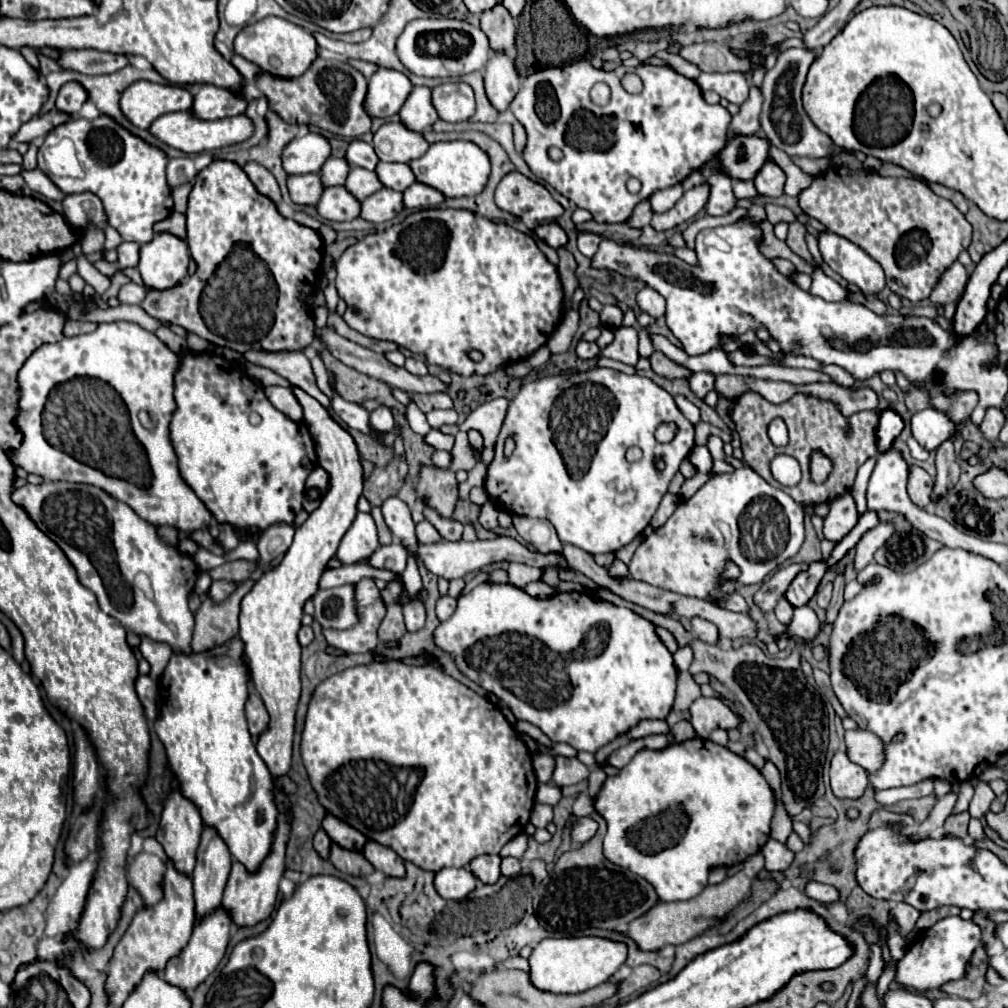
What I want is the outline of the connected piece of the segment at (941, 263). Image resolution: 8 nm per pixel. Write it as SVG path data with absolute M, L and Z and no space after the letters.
M833 166L815 176L811 186L799 192L799 206L807 216L825 224L833 234L843 236L845 240L863 248L881 264L889 290L911 302L929 298L939 274L949 268L957 260L959 252L967 250L971 244L971 224L965 220L965 216L949 200L937 196L927 184L913 178L885 178L867 170Z

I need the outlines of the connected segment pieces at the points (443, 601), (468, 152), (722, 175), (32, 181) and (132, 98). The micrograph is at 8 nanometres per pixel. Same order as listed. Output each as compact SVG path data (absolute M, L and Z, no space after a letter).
M451 596L439 598L439 602L437 602L437 618L439 618L441 622L447 620L447 618L455 612L455 606L457 606L457 600L453 600Z
M465 140L455 142L435 142L429 146L429 150L409 162L409 168L413 170L417 182L427 184L435 190L439 190L445 198L461 198L461 196L475 196L479 194L489 178L489 156L475 144Z
M715 158L711 162L707 162L701 168L703 176L709 182L709 202L707 202L707 214L709 216L721 216L725 212L729 212L731 208L735 208L737 198L733 196L731 190L731 176L727 176L727 172L723 172L723 164Z
M37 168L37 170L23 170L21 172L21 176L25 178L25 182L27 182L27 186L31 188L31 190L35 190L35 192L39 192L39 194L43 194L45 198L49 198L49 200L63 200L63 192Z
M139 80L127 88L121 96L121 112L137 128L149 128L153 120L163 114L189 110L193 96L175 84L153 84Z

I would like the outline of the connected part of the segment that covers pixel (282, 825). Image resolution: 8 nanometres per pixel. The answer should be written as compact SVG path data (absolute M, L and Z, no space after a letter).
M275 790L275 796L277 796L275 800L277 800L277 806L279 806L281 814L279 814L279 828L275 832L275 842L273 842L273 848L271 848L269 856L265 858L265 862L259 866L259 870L255 874L249 874L243 864L235 862L233 868L231 868L231 874L229 874L229 882L227 882L225 894L223 894L223 910L227 910L227 914L233 920L233 924L237 924L241 928L251 928L257 922L261 922L261 920L271 916L271 912L275 910L275 902L277 902L279 880L281 880L281 876L285 872L285 860L283 860L285 848L283 848L283 842L287 844L287 838L289 838L289 822L285 818L287 798L279 790Z

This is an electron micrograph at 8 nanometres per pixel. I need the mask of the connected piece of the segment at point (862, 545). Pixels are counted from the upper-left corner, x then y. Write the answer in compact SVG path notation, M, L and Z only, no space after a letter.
M881 522L879 526L867 530L861 540L857 542L855 546L855 558L853 558L853 568L859 572L863 570L871 560L873 560L873 554L877 552L877 548L881 548L889 536L893 534L893 524L887 524L887 522Z

